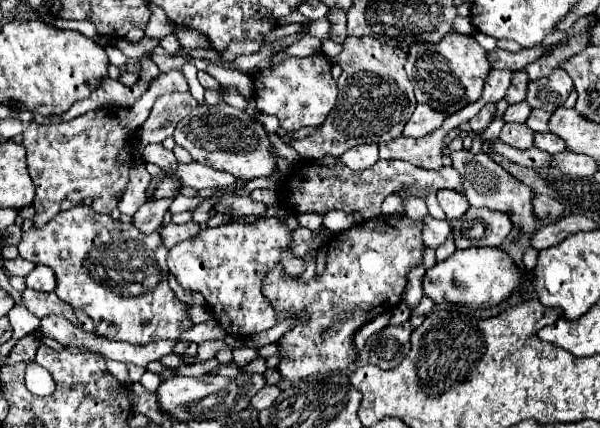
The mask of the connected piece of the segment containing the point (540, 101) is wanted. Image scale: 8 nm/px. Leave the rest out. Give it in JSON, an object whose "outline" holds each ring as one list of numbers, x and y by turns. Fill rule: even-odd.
{"outline":[[556,69,550,77,530,81,526,101,530,107,538,107,538,109,552,113,564,105,572,87,574,85,572,85,570,75,564,69]]}

